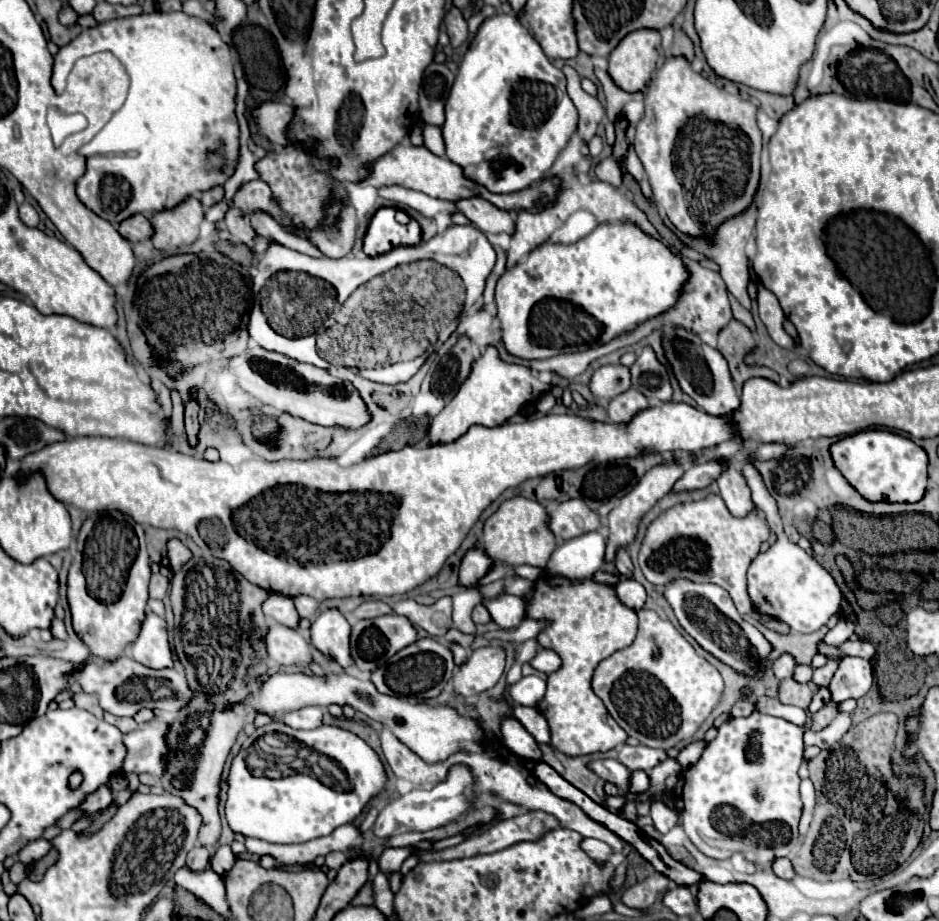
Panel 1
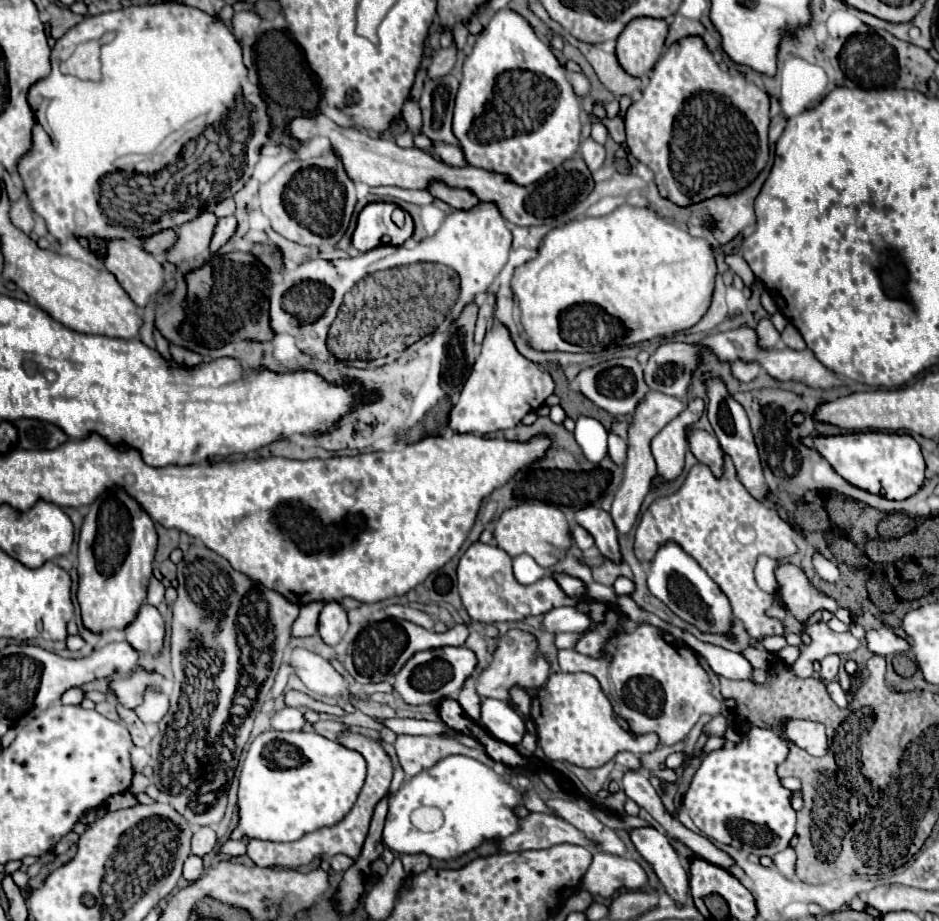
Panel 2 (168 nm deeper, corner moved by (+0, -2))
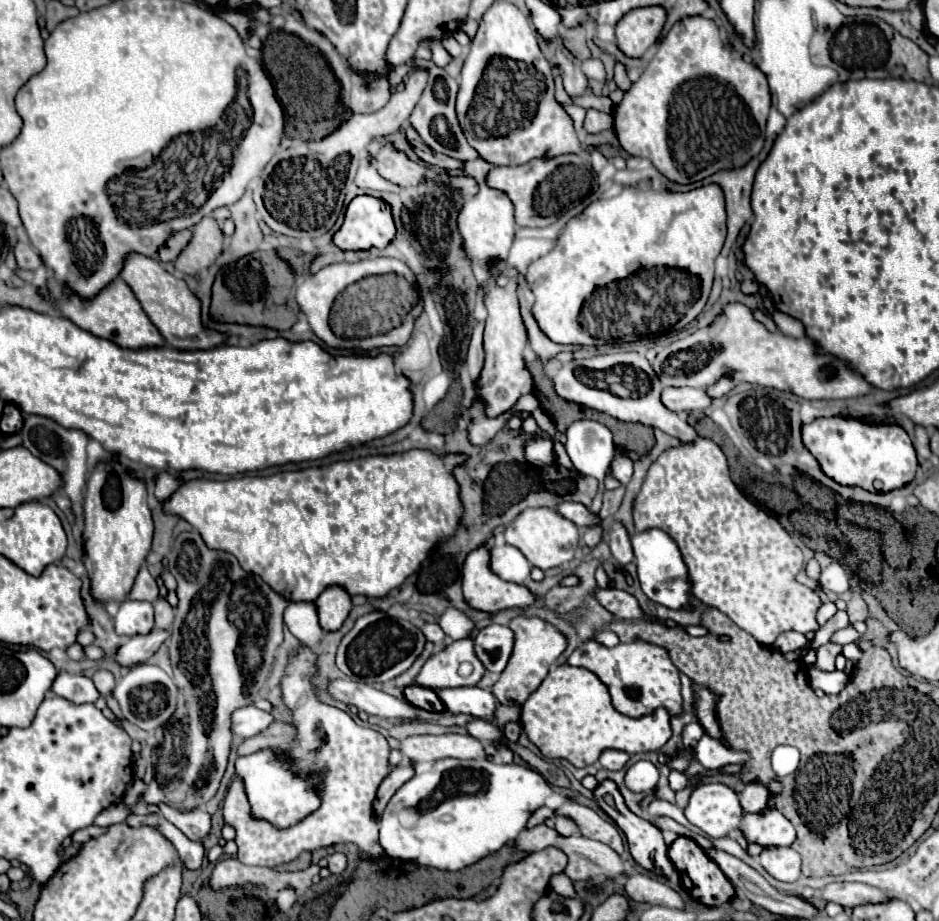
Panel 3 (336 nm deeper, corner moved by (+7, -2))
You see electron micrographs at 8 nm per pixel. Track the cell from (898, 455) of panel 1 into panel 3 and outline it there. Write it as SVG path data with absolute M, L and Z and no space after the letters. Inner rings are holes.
M820 417L802 425L802 441L816 457L822 471L840 485L872 491L874 481L880 479L884 491L892 491L910 483L918 467L912 441L900 425L868 423L852 417Z

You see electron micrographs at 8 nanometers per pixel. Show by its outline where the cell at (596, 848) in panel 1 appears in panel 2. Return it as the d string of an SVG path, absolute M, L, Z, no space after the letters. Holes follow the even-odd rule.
M595 851L593 863L589 865L583 877L581 889L593 895L611 897L619 887L643 889L645 885L647 885L647 875L637 861Z

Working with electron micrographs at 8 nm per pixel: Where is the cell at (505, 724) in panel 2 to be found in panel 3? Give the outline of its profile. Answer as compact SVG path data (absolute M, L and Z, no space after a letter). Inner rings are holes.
M480 687L472 689L440 689L436 691L438 699L452 713L468 713L474 717L482 717L492 721L496 711L496 699L490 691Z

